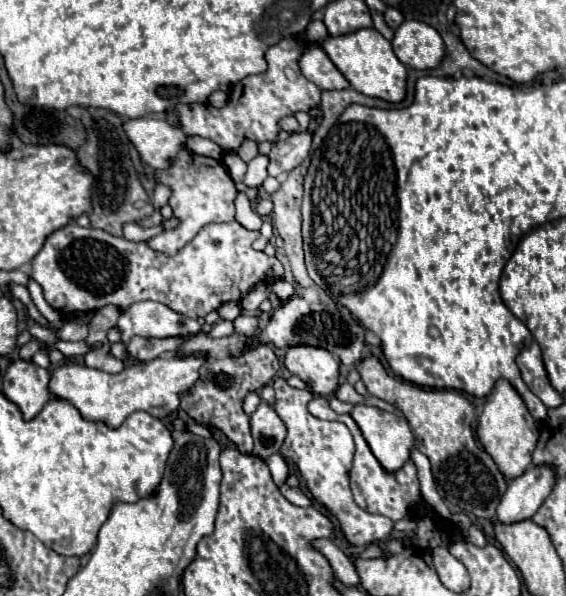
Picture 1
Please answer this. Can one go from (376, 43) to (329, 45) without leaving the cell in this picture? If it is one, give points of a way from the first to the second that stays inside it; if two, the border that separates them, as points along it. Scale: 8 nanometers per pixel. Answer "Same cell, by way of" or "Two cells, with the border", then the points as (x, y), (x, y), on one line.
Same cell, by way of (368, 55), (338, 60)

